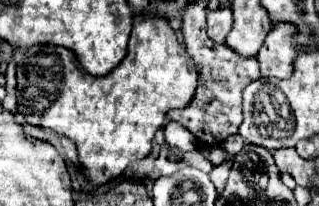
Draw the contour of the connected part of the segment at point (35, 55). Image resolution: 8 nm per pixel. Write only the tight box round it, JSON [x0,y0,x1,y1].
[16,17,196,185]

